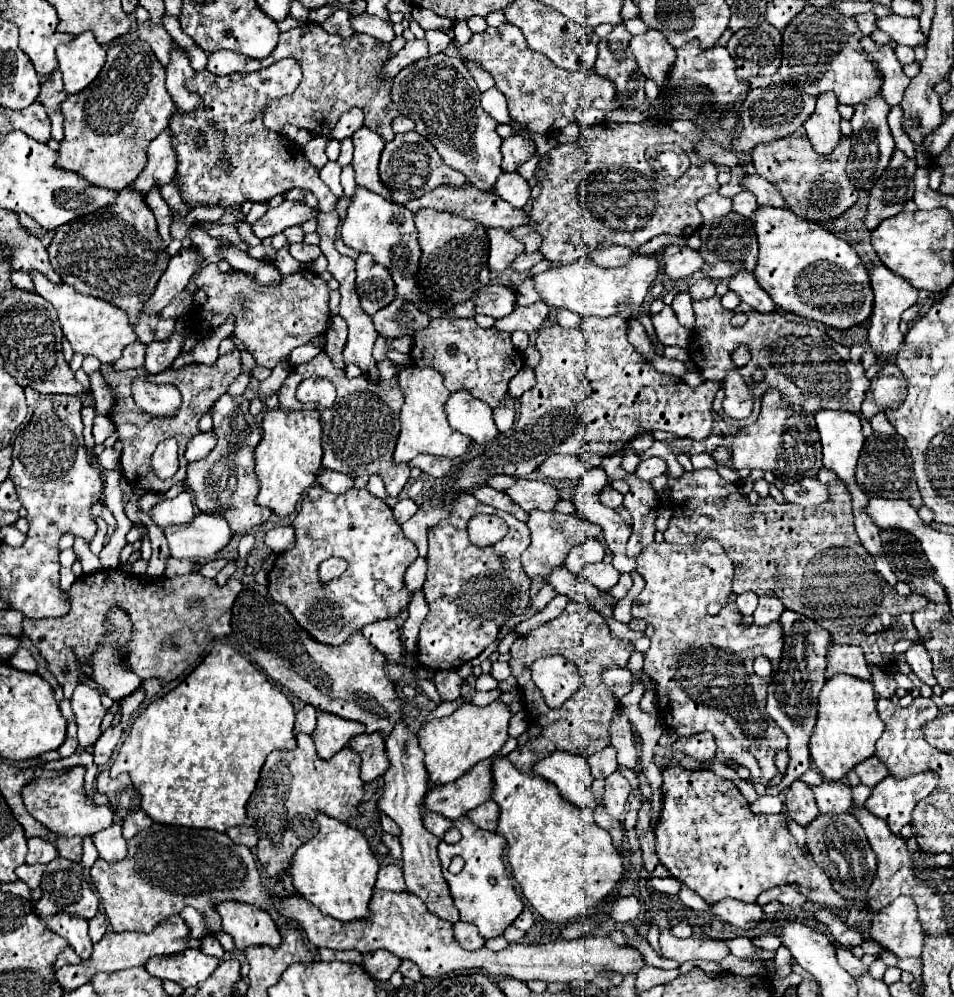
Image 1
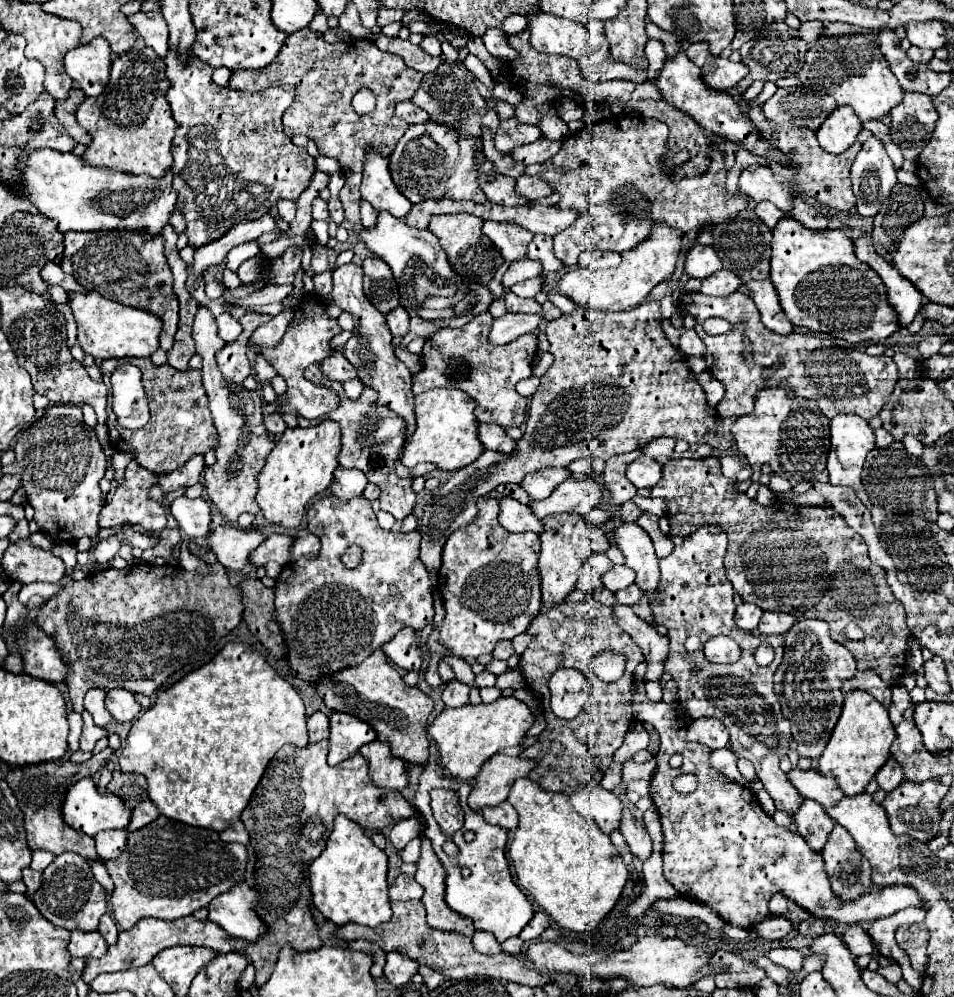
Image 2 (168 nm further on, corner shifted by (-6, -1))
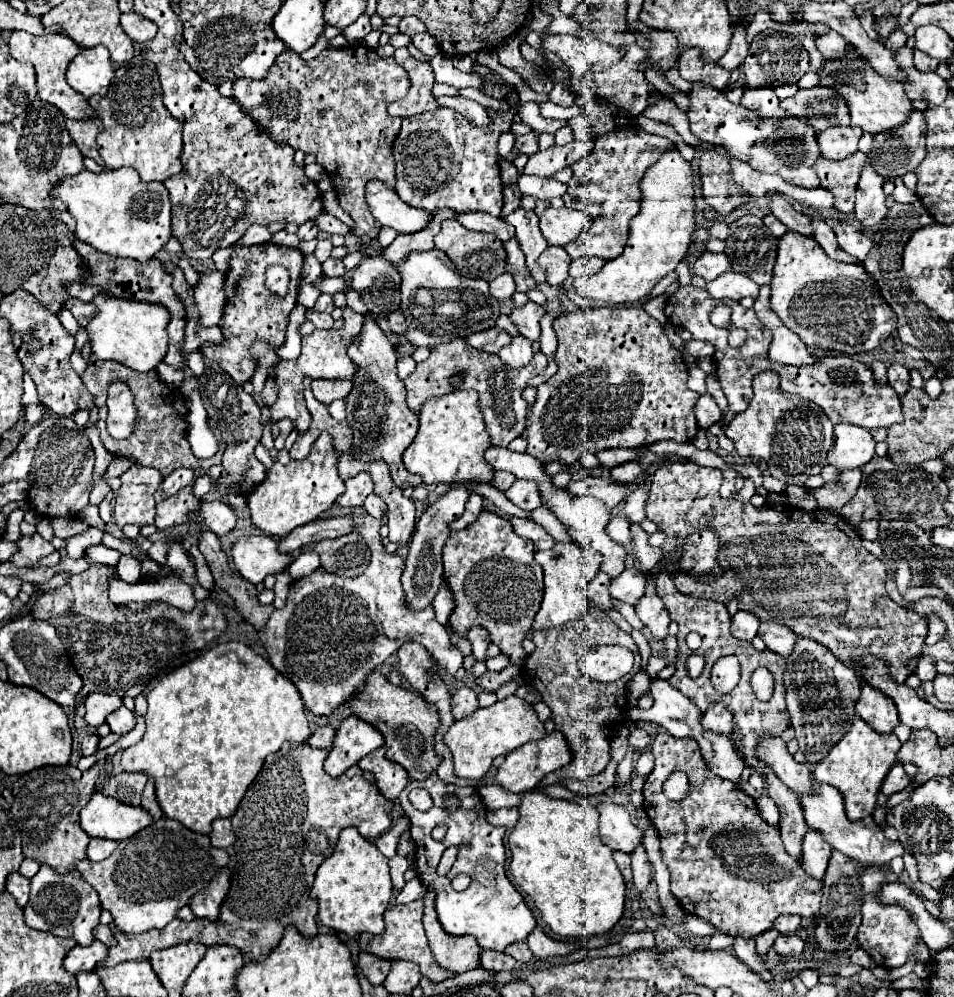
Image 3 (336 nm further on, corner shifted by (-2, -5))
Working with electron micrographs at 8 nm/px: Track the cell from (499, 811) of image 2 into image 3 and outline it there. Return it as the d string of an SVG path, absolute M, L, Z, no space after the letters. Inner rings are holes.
M505 807L505 809L495 809L495 811L487 813L487 821L491 825L501 825L501 827L507 827L507 829L515 827L517 819L519 819L517 807L509 807L509 809Z

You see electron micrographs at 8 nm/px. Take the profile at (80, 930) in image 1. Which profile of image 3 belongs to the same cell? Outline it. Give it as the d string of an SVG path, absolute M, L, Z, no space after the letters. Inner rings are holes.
M93 941L89 947L73 947L65 957L65 969L71 975L79 975L83 971L95 971L95 967L107 957L107 947L101 941Z

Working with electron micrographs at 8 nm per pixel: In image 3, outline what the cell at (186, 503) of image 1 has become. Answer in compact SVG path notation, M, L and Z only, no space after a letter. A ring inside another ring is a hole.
M213 501L213 503L203 503L201 505L201 521L189 521L187 529L199 529L203 525L207 525L213 533L217 535L225 535L231 529L235 529L237 523L237 513L231 505L223 503L223 501Z

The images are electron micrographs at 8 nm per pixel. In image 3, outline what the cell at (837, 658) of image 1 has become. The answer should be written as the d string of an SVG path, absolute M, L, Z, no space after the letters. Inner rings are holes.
M863 685L861 699L855 703L855 713L877 733L883 735L893 733L893 729L899 725L895 703L881 691L871 689L869 685Z

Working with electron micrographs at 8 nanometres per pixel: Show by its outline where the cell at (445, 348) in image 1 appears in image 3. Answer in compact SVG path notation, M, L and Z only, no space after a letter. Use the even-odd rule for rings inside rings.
M455 339L445 345L431 347L431 357L419 363L415 371L405 379L407 405L413 413L419 415L423 403L429 401L431 397L441 397L447 393L455 393L459 389L475 389L479 393L479 409L483 411L491 443L497 447L507 447L509 441L513 441L527 429L529 407L523 401L521 393L527 387L527 381L539 375L545 367L547 367L547 357L543 353L537 353L531 359L531 363L525 365L523 369L511 369L499 359L499 355L473 349L463 339Z

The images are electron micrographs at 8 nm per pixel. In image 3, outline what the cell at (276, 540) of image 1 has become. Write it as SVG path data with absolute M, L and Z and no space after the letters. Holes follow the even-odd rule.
M353 533L333 539L333 541L319 541L313 545L303 547L303 551L313 549L321 555L323 567L329 573L341 575L341 577L357 577L367 569L371 551L365 541L353 541Z

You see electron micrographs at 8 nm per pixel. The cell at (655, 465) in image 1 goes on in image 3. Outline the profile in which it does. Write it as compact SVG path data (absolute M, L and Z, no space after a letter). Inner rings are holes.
M627 461L611 469L611 477L619 483L631 483L641 475L641 465L637 461Z

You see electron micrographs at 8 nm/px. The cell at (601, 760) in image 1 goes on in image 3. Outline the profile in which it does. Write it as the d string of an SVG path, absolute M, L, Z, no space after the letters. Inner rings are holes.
M635 727L635 729L631 729L631 733L629 733L629 745L633 745L637 751L644 750L647 747L651 747L652 737L645 729Z

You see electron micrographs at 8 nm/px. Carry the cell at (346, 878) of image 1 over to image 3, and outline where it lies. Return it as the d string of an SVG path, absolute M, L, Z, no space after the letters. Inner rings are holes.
M355 827L341 831L335 853L323 861L315 873L313 897L319 903L319 919L323 925L357 937L361 933L379 935L385 929L383 913L391 899L391 879L389 879L389 859Z

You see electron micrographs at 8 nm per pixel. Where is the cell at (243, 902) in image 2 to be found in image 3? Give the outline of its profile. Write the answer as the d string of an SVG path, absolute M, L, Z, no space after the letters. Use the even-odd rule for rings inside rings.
M223 869L223 873L219 873L219 877L215 877L215 881L207 885L207 889L203 889L203 893L191 897L189 907L195 917L207 917L211 921L219 917L219 907L229 889L229 875L229 869Z

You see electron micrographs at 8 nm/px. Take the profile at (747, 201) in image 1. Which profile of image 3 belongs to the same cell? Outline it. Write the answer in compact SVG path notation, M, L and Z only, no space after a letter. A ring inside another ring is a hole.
M771 213L763 217L763 223L769 227L769 231L771 231L775 237L783 237L783 235L789 231L789 229L787 229L775 215L771 215Z

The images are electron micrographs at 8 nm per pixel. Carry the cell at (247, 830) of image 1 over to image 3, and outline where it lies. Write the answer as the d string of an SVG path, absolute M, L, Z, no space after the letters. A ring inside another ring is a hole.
M215 819L209 837L211 837L211 845L215 845L215 847L221 847L221 849L231 847L235 843L235 833L231 829L231 821L229 819Z

